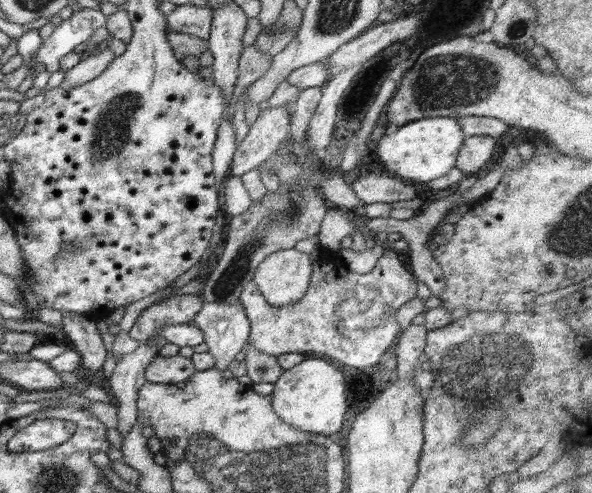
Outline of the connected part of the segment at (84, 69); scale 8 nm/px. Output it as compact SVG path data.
M108 46L105 50L99 52L99 54L81 60L72 69L65 72L65 77L59 87L62 89L77 87L80 84L99 77L107 69L107 66L112 62L114 57L115 53L111 50L111 46Z

